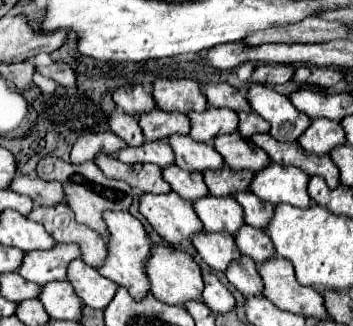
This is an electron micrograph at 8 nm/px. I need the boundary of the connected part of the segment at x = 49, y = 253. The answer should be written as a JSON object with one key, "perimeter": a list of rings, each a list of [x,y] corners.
{"perimeter":[[[56,244],[52,250],[26,252],[18,274],[38,286],[46,286],[48,282],[56,280],[68,280],[68,264],[76,258],[80,258],[80,248],[76,244]]]}

